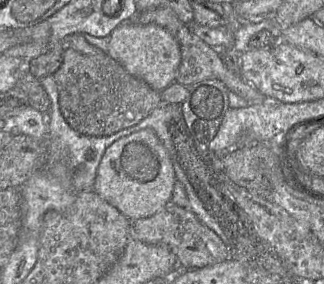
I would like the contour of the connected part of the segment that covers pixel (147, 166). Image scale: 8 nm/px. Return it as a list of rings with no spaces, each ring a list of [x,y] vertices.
[[[143,129],[110,145],[98,166],[93,191],[128,219],[147,218],[171,202],[176,177],[171,157],[155,132]]]

